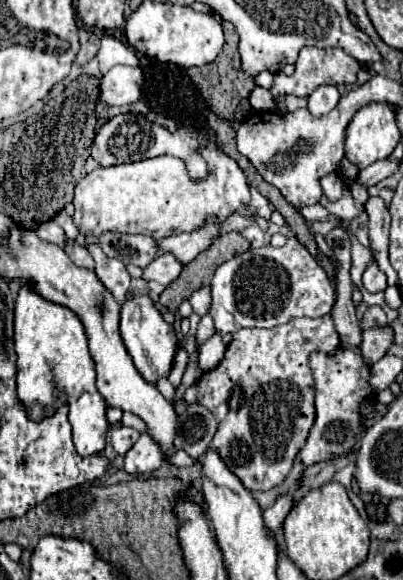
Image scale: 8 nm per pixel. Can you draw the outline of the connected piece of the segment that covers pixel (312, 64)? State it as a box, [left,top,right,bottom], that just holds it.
[271,46,359,98]

